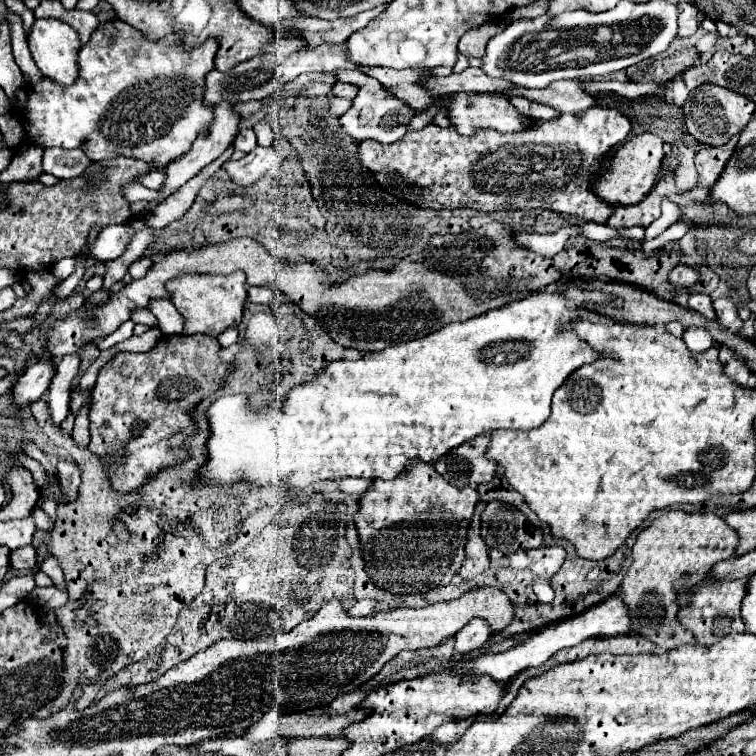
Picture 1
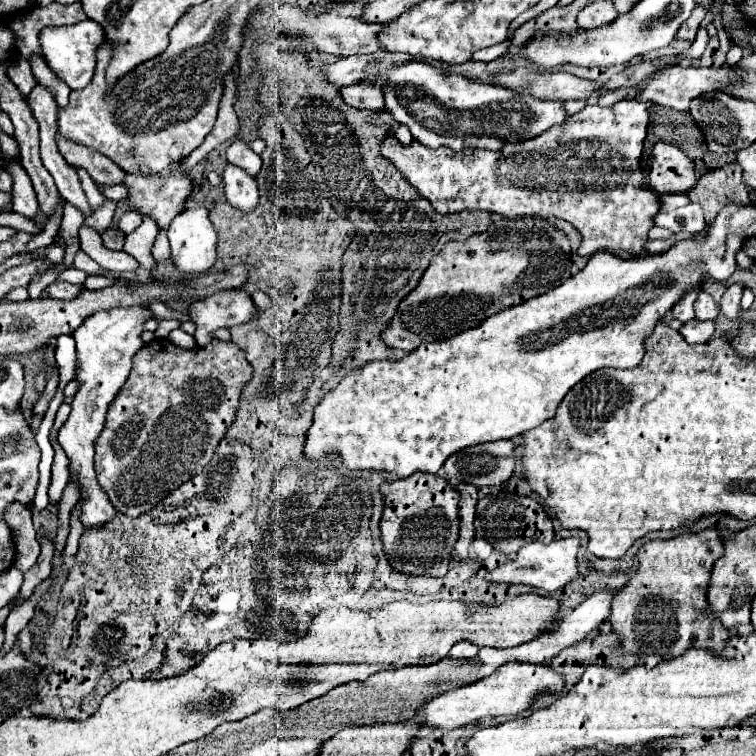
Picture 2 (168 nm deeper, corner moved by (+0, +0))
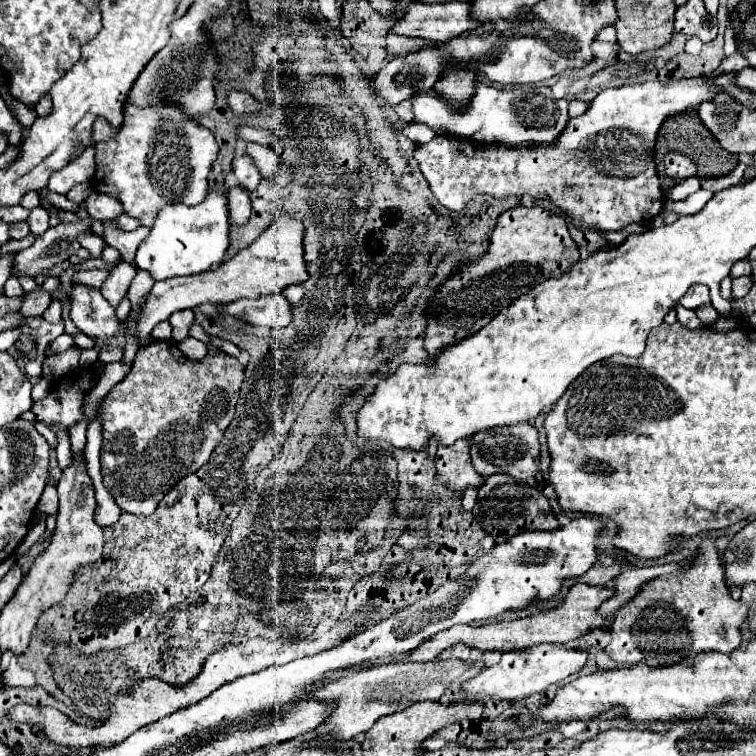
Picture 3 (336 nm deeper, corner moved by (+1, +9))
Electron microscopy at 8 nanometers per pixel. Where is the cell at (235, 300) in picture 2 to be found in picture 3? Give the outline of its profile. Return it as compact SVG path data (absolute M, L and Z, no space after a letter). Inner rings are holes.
M283 293L279 295L265 295L259 299L241 299L229 305L233 313L237 313L237 305L245 313L245 321L251 325L265 325L271 329L281 329L291 323L293 305L287 301Z

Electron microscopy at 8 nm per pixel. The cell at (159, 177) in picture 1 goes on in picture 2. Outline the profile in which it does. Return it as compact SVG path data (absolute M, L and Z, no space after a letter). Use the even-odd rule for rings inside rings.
M58 136L58 150L66 158L68 164L84 168L92 176L92 180L98 184L106 184L106 186L120 184L122 178L126 176L126 172L122 168L118 168L112 160L108 160L100 152L96 152L92 148L78 146L78 144L68 142L60 136Z

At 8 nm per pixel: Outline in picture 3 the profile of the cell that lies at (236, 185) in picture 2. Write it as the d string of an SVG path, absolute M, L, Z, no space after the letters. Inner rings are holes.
M241 187L229 189L229 219L231 219L231 223L241 227L249 221L249 217L251 217L249 193L243 191Z

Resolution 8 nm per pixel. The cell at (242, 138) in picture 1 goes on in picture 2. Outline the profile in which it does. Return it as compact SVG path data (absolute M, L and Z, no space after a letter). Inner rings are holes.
M234 140L228 150L226 150L226 156L228 156L228 162L230 164L236 164L240 168L244 168L248 174L256 176L260 166L262 166L262 158L248 146L246 140Z

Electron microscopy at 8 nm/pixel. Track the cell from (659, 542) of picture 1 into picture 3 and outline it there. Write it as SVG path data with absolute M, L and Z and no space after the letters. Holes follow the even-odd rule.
M709 537L701 541L701 553L693 557L691 563L689 569L649 581L631 603L615 613L611 625L613 639L605 649L613 661L621 665L643 661L649 667L665 667L683 659L693 659L705 651L731 653L741 645L749 607L729 591L723 565Z

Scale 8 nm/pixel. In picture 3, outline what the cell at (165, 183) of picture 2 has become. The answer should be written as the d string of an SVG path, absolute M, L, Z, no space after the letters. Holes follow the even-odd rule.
M125 103L123 113L125 113L125 123L119 129L117 137L95 145L95 177L91 181L95 191L115 197L121 203L123 213L135 217L143 227L151 227L159 209L165 205L201 203L207 195L207 175L219 153L219 145L211 135L211 131L197 125L195 119L189 121L189 117L185 117L185 113L177 109L177 105L139 107L133 103Z

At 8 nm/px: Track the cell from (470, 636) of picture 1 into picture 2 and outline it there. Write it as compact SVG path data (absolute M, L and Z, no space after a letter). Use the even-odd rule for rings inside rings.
M456 642L450 648L450 658L474 658L478 650L480 648L478 646L470 646L470 642Z

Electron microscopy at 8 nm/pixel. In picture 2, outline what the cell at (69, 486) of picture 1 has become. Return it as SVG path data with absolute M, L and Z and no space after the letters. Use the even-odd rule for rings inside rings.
M46 534L42 540L40 540L40 546L42 546L42 552L40 552L40 558L38 562L24 574L24 584L16 596L16 604L22 604L26 598L30 598L30 594L34 592L34 588L44 580L44 578L50 578L52 574L52 558L54 558L54 544L52 544L52 538L50 534Z

